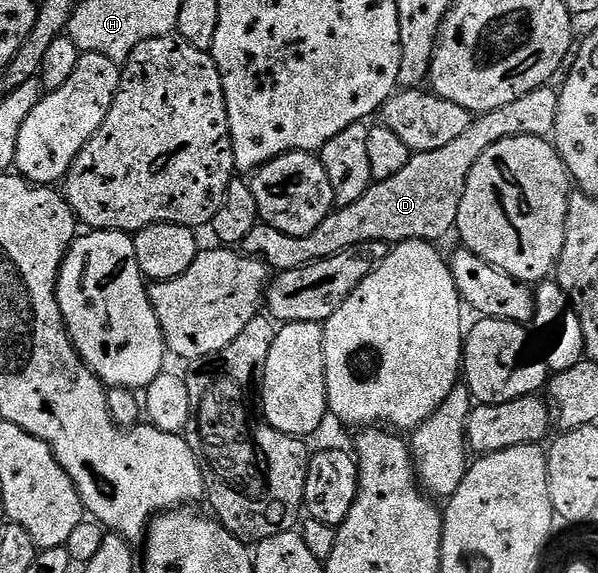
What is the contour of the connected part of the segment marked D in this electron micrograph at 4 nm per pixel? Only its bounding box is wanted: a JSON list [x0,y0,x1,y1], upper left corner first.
[240,87,559,271]

